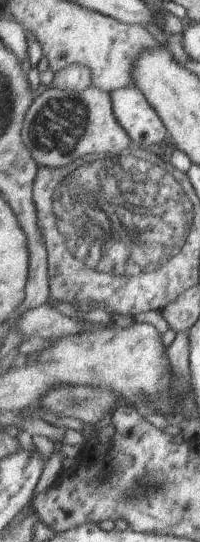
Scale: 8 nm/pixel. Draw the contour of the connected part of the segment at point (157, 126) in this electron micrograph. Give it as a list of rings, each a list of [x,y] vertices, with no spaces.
[[[129,86],[113,90],[111,98],[113,112],[131,136],[134,146],[149,148],[169,137],[164,120],[139,88]]]

